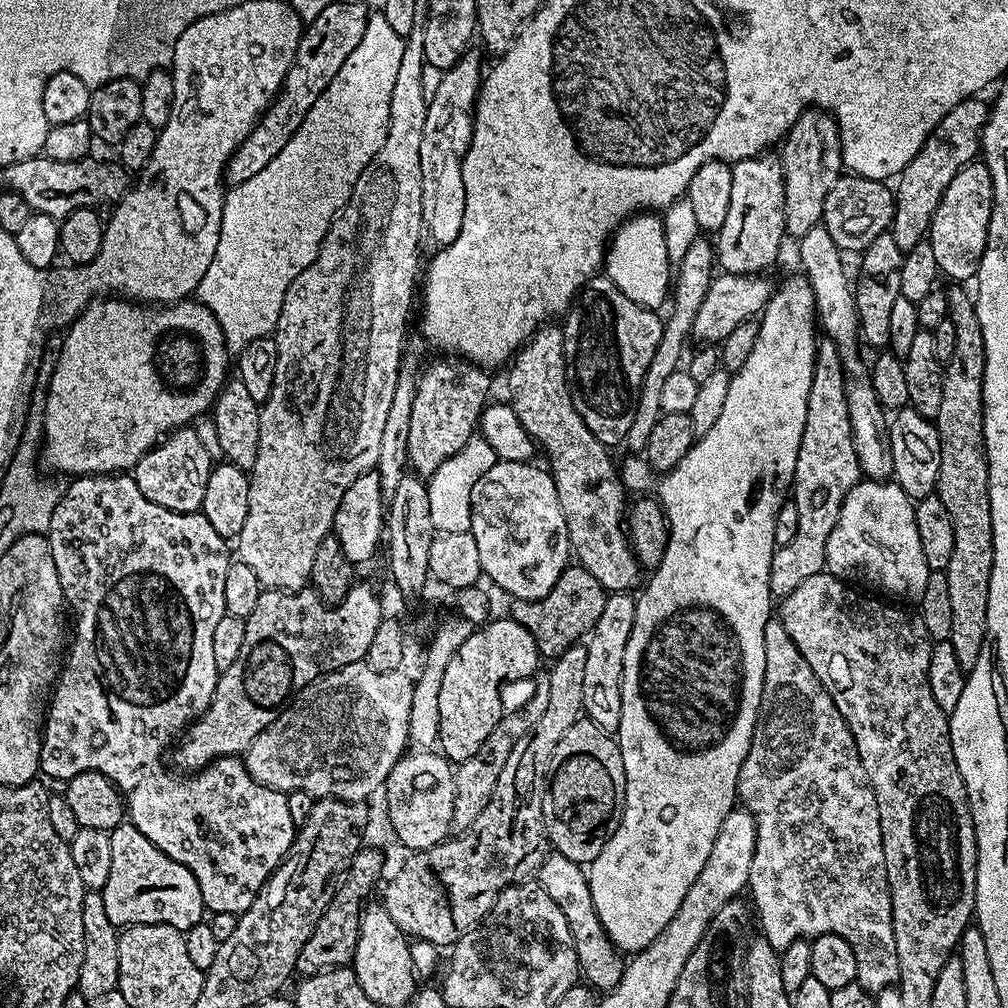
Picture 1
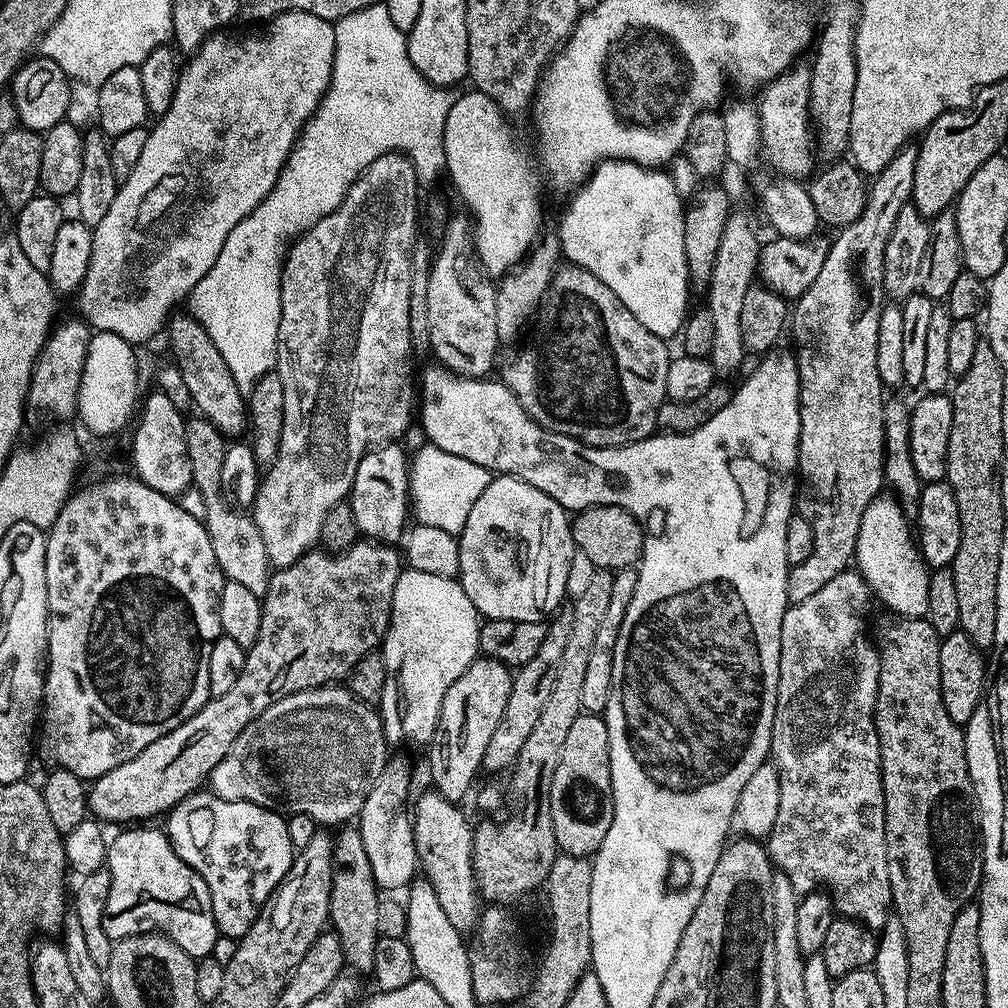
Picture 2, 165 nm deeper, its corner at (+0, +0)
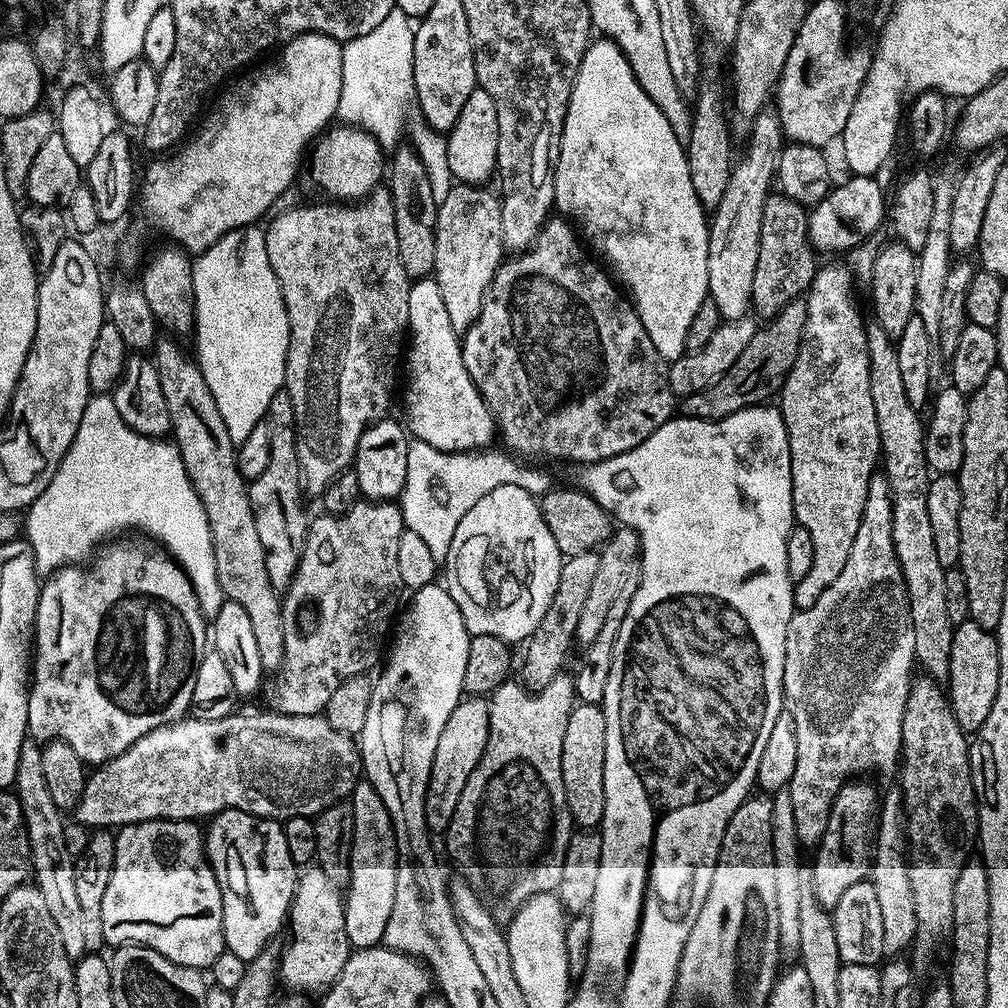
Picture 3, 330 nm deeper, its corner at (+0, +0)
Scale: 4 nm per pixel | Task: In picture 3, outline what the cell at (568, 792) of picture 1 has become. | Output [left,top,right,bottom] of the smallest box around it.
[562,703,606,830]

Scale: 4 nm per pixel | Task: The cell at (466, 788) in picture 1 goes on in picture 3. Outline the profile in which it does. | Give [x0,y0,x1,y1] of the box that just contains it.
[522,551,599,692]

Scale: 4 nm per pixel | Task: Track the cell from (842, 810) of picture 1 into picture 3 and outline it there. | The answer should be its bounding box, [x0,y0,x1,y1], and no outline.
[784,474,915,845]

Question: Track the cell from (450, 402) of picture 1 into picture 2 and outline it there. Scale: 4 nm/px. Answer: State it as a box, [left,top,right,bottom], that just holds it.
[427,215,502,378]

